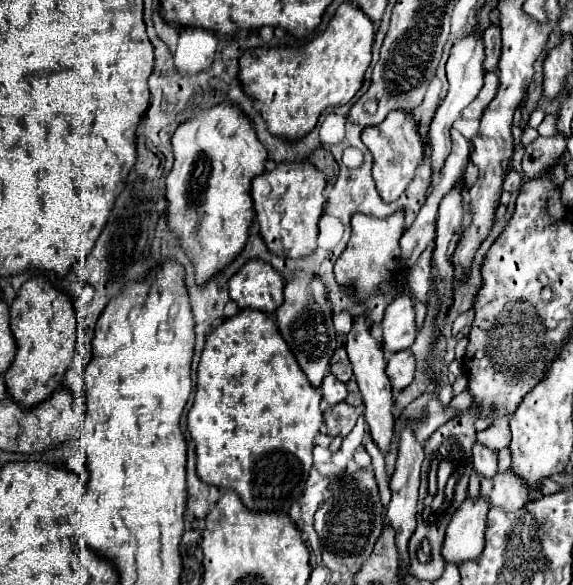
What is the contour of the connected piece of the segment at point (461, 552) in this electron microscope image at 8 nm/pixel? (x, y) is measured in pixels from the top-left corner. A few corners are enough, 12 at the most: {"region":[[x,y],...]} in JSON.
{"region":[[466,496],[442,556],[460,564],[484,550],[488,498]]}

